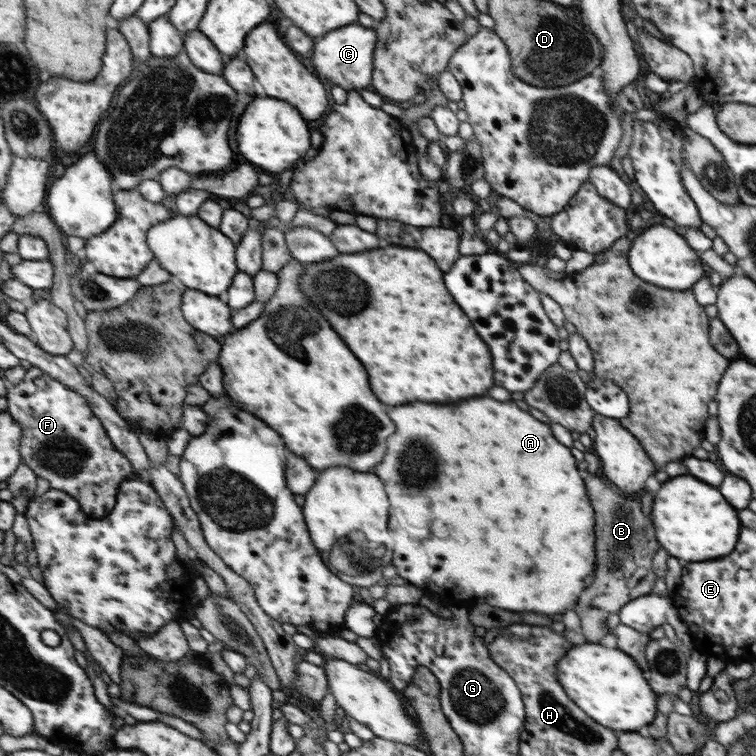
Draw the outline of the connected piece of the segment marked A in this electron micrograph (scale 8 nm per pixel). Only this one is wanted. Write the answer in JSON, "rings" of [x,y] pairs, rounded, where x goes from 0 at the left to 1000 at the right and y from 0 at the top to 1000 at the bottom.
{"rings":[[[620,526],[620,529],[612,529],[602,537],[578,537],[578,534],[536,534],[530,540],[517,540],[515,542],[515,550],[520,550],[520,561],[525,561],[525,571],[520,571],[520,577],[515,577],[515,598],[509,598],[509,608],[504,608],[504,614],[499,614],[499,627],[504,630],[504,635],[509,635],[509,646],[515,646],[515,661],[520,661],[520,683],[515,685],[515,704],[520,721],[519,725],[519,742],[516,743],[525,761],[532,766],[536,766],[538,771],[549,774],[552,779],[560,778],[562,783],[585,783],[594,780],[598,786],[607,786],[607,795],[615,800],[634,800],[644,799],[652,802],[652,804],[660,804],[661,807],[676,807],[676,810],[705,810],[714,811],[717,813],[729,812],[745,812],[745,807],[750,807],[753,802],[759,802],[762,795],[767,790],[767,784],[772,782],[772,778],[779,775],[783,767],[783,758],[786,754],[787,735],[784,733],[784,675],[776,664],[776,656],[774,656],[774,646],[771,646],[771,635],[761,619],[761,608],[758,603],[753,601],[753,595],[739,587],[737,582],[731,582],[729,571],[726,571],[726,563],[716,561],[713,556],[708,556],[705,550],[700,550],[697,545],[687,542],[681,534],[671,534],[671,532],[657,532],[657,529],[649,529],[649,526]]]}

